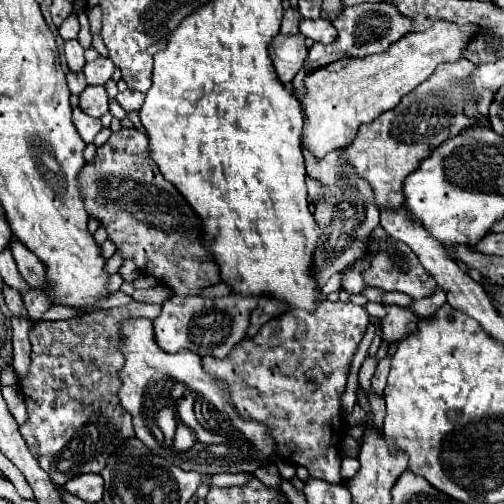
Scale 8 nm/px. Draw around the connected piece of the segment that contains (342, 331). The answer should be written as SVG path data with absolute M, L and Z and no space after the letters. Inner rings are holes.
M319 302L315 312L291 310L271 322L263 324L255 338L243 340L227 358L203 356L203 370L217 382L227 384L231 404L243 420L261 422L267 426L269 436L275 440L275 450L281 458L295 466L305 466L313 478L321 478L331 484L341 484L339 474L339 442L343 438L343 416L341 416L341 394L345 392L347 372L351 358L369 326L369 314L363 306L351 302Z

